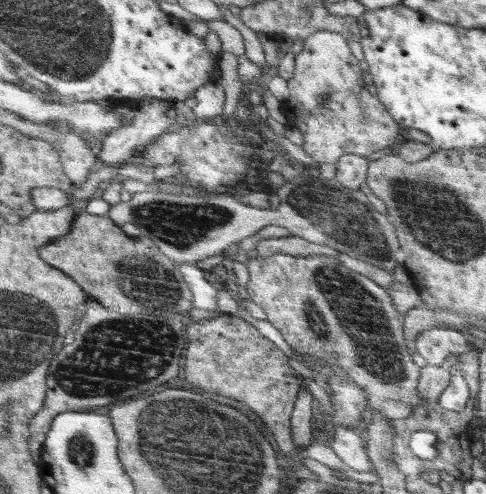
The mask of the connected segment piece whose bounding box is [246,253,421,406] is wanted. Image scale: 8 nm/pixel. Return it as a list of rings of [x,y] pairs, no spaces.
[[[253,255],[246,267],[250,275],[246,285],[250,299],[266,313],[268,322],[281,332],[297,358],[309,354],[312,358],[326,361],[329,369],[344,371],[374,402],[389,399],[412,406],[420,402],[417,385],[421,369],[413,362],[405,342],[404,316],[396,310],[388,290],[358,270],[351,270],[346,262],[338,260],[338,256]]]

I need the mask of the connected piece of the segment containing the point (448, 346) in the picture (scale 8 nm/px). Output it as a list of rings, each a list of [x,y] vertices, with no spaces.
[[[434,327],[421,332],[413,342],[414,351],[424,357],[428,365],[442,366],[450,355],[464,354],[470,344],[463,331],[448,327]]]

